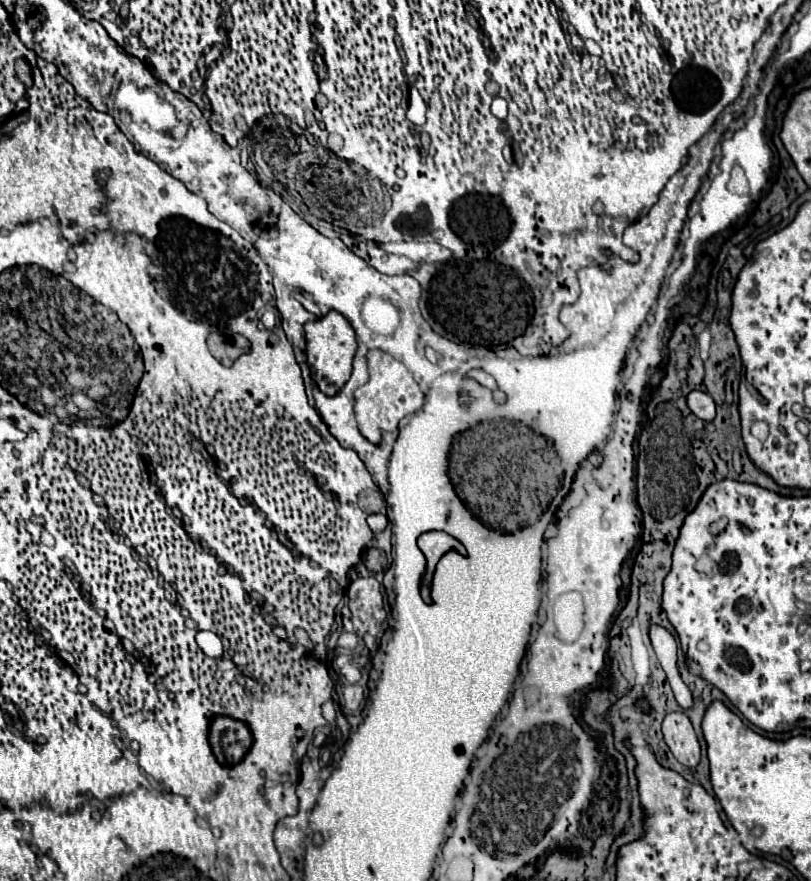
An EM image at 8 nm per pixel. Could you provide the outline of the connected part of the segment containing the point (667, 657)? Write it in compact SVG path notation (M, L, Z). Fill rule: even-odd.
M651 625L649 627L649 637L651 637L651 645L655 649L657 659L663 667L663 671L667 673L669 683L673 685L675 697L689 697L689 703L693 703L691 691L681 681L679 671L677 671L677 641L673 639L673 635L661 625Z

